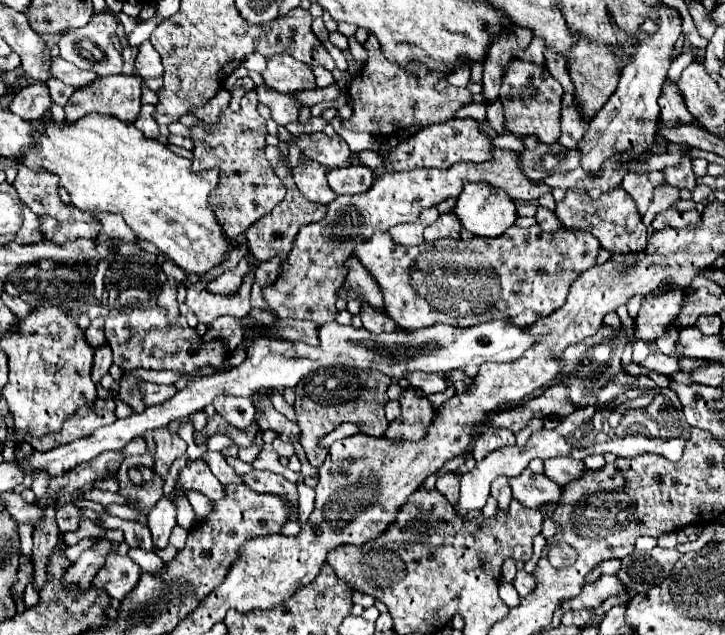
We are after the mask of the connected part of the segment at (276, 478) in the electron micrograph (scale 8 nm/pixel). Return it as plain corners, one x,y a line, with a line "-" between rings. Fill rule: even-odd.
252,470
250,474
242,474
240,478
254,492
272,492
272,494
286,496
290,500
290,506
296,510
296,506
298,506
296,484
288,482
284,476
270,472
270,470

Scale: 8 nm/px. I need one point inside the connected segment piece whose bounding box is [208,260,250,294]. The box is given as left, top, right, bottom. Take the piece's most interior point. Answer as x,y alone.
228,283

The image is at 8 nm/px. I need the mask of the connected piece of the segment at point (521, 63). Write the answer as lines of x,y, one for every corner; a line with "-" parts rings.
522,58
516,62
508,62
508,70
502,78
500,100
504,104
504,118
506,128
516,136
530,136
536,134
540,142
552,144
560,136
560,100
562,100
562,86
544,66
532,63

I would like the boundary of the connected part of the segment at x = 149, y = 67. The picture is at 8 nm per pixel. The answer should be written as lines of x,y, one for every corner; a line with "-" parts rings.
142,42
140,46
140,52
138,52
138,58
136,58
136,70
134,74
148,78
156,78
156,76
162,76
162,62
160,62
160,54
156,54
156,50
150,46
150,42

